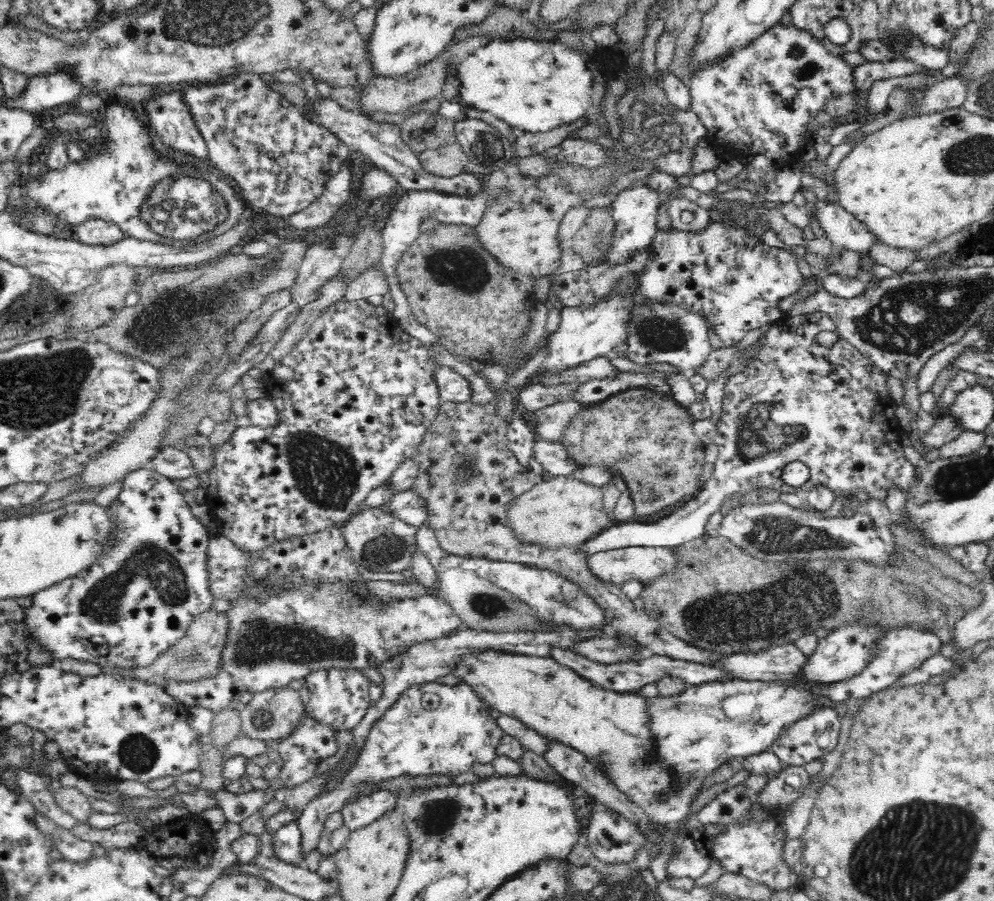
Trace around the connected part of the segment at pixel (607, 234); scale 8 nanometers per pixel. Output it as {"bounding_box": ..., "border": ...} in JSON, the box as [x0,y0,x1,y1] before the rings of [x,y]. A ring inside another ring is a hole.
{"bounding_box":[571,207,616,266],"border":[[[596,207],[584,218],[572,240],[571,249],[587,266],[604,264],[606,254],[614,242],[614,232],[616,232],[616,221],[610,208]]]}

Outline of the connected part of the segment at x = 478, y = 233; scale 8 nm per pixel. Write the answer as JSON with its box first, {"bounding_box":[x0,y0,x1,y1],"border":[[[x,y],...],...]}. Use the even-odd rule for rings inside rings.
{"bounding_box":[471,160,585,277],"border":[[[506,160],[502,169],[484,177],[486,210],[471,232],[479,245],[508,272],[551,277],[560,264],[562,248],[557,237],[560,221],[570,209],[583,207],[585,203],[577,194],[568,192],[557,176],[524,178],[520,174],[506,176],[506,172],[519,172],[515,160]]]}

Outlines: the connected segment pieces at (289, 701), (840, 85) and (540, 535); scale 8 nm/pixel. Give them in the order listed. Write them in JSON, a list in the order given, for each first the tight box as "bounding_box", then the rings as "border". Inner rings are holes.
[{"bounding_box":[239,686,304,744],"border":[[[290,686],[253,693],[245,698],[243,706],[239,710],[241,735],[273,744],[287,737],[289,732],[297,727],[304,710],[304,699],[302,699],[300,691],[290,688]]]},{"bounding_box":[691,24,855,190],"border":[[[778,24],[775,29],[768,31],[748,49],[743,49],[732,54],[731,57],[696,73],[691,88],[692,110],[706,127],[706,137],[712,144],[728,144],[734,150],[742,150],[738,142],[748,144],[748,154],[740,154],[742,170],[750,176],[746,180],[756,190],[768,190],[768,186],[776,180],[782,169],[787,169],[794,162],[794,158],[805,158],[810,154],[808,147],[819,143],[810,132],[810,122],[816,118],[818,112],[828,108],[828,103],[833,97],[840,94],[855,92],[854,66],[846,64],[841,57],[832,55],[810,33],[798,30],[794,25],[785,26]]]},{"bounding_box":[509,477,624,548],"border":[[[545,477],[520,499],[511,503],[509,520],[515,534],[529,544],[542,544],[549,548],[580,547],[606,530],[624,522],[616,520],[613,511],[605,506],[603,487],[586,484],[573,477]]]}]

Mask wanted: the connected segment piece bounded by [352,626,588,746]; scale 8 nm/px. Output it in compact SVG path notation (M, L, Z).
M568 626L538 631L489 631L462 627L436 641L416 644L406 653L392 658L392 661L384 662L383 666L378 666L381 684L376 690L373 705L366 711L366 714L360 719L357 726L352 728L352 731L354 731L354 743L362 746L376 721L385 712L388 712L388 708L412 685L436 681L440 676L452 674L456 668L462 666L465 657L491 651L548 657L552 646L568 650L571 644L582 642L582 640L588 640L588 635L584 635L583 630L571 630L571 627Z

